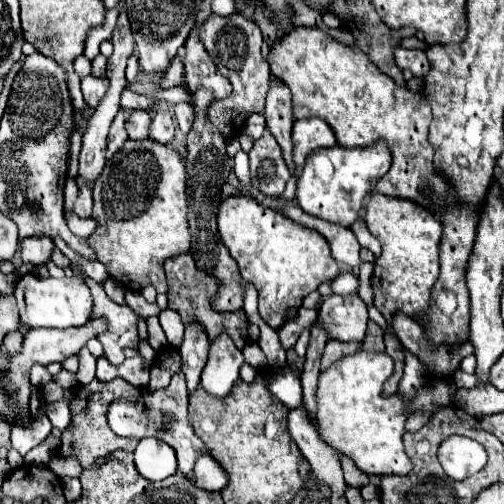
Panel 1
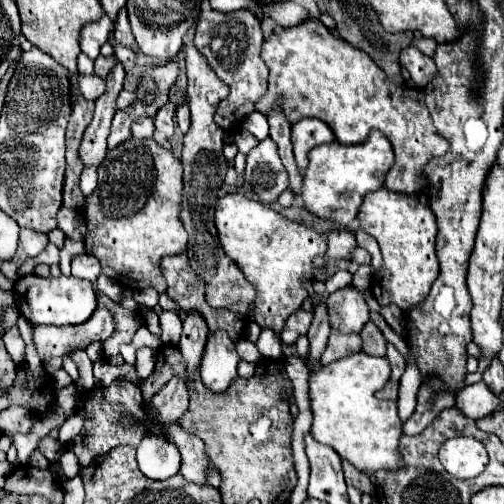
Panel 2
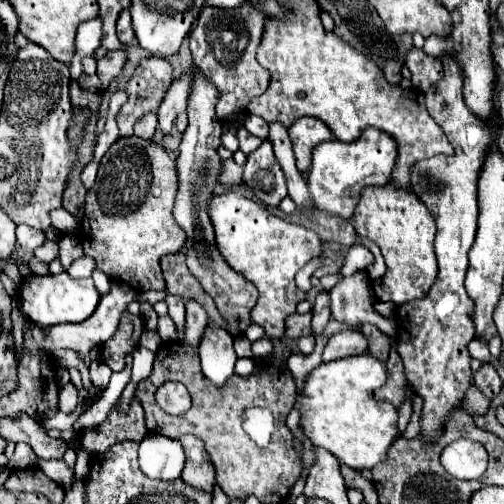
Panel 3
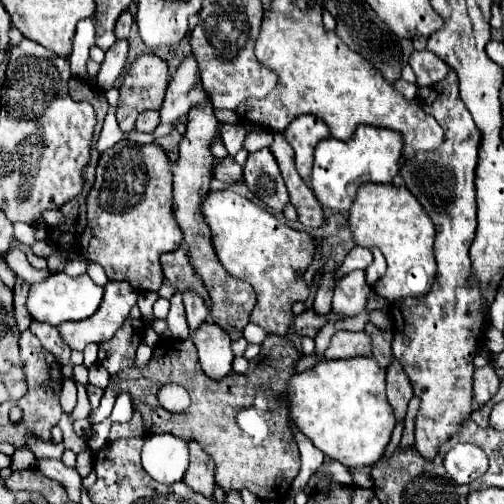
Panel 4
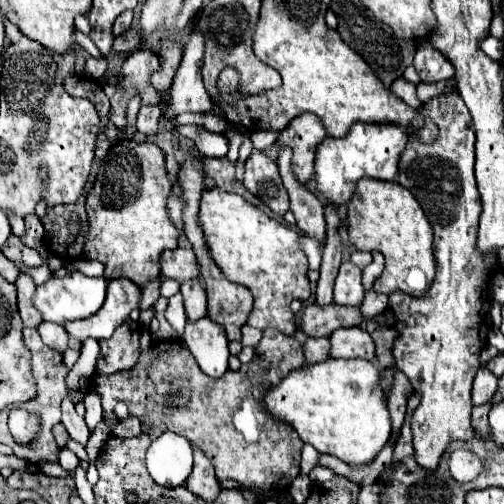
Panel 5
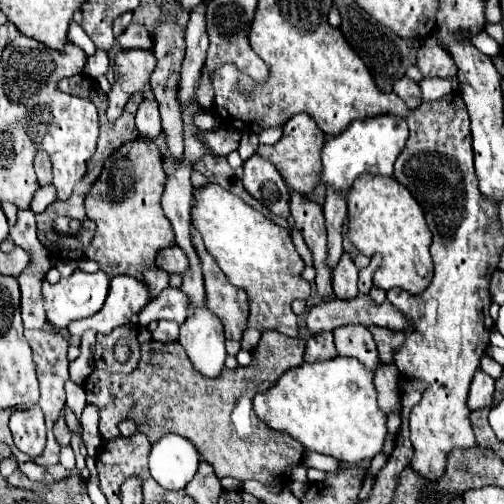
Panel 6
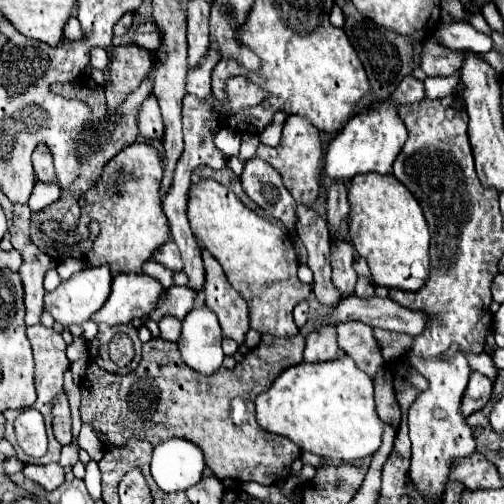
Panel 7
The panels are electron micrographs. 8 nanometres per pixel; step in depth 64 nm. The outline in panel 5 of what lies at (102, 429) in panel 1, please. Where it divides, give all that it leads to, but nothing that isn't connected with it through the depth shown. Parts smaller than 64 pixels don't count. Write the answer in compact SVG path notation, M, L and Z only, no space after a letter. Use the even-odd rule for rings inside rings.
M136 416L128 418L124 422L116 422L112 428L112 436L120 436L120 438L132 438L132 436L140 436L140 434L142 434L142 428L140 428L140 420Z

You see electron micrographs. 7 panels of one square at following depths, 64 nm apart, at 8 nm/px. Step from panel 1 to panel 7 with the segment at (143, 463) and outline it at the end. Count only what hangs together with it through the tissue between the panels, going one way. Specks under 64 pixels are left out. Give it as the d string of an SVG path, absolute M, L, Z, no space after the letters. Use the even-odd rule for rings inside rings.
M168 438L152 452L150 470L154 482L164 492L188 490L200 480L206 462L200 448L184 438Z

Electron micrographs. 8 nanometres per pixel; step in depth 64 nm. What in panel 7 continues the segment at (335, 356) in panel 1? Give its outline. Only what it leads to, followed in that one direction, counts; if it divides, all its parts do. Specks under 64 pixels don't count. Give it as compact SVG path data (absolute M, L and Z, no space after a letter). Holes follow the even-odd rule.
M360 322L338 324L338 346L350 358L354 358L354 362L370 376L374 376L378 368L384 364L372 328L366 324Z

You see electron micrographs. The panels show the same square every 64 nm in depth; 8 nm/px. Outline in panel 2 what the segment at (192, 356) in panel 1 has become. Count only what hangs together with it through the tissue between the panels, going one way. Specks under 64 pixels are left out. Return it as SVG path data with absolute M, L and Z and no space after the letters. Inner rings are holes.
M192 312L192 316L184 318L184 332L182 332L182 338L178 344L178 348L186 360L188 380L194 380L194 374L200 368L206 342L208 342L208 326L204 324L202 316L196 316L196 312Z

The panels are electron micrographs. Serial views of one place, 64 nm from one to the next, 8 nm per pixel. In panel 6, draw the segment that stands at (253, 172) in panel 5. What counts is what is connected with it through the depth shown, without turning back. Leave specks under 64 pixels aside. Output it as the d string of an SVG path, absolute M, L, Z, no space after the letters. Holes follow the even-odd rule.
M254 154L244 162L244 188L278 216L290 216L290 192L276 166Z

